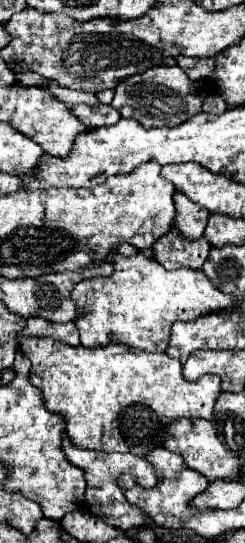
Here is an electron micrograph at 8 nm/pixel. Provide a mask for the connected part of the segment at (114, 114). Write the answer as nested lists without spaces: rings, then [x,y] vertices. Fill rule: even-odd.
[[[77,104],[73,106],[73,114],[77,118],[83,120],[83,124],[89,124],[89,126],[111,126],[111,124],[117,124],[119,122],[119,112],[113,108],[113,106],[107,106],[107,104],[97,104],[97,106],[87,106],[87,104]]]

